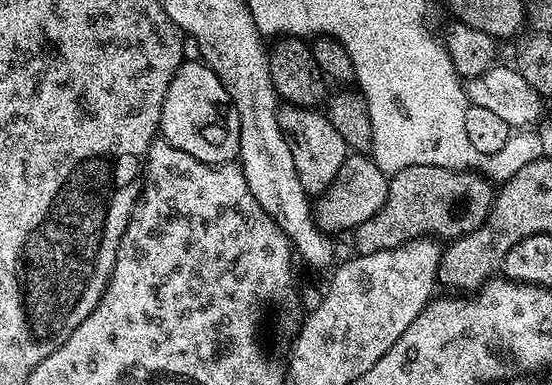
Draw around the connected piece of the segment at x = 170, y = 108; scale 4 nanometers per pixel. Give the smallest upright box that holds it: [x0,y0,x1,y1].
[161,60,240,165]

